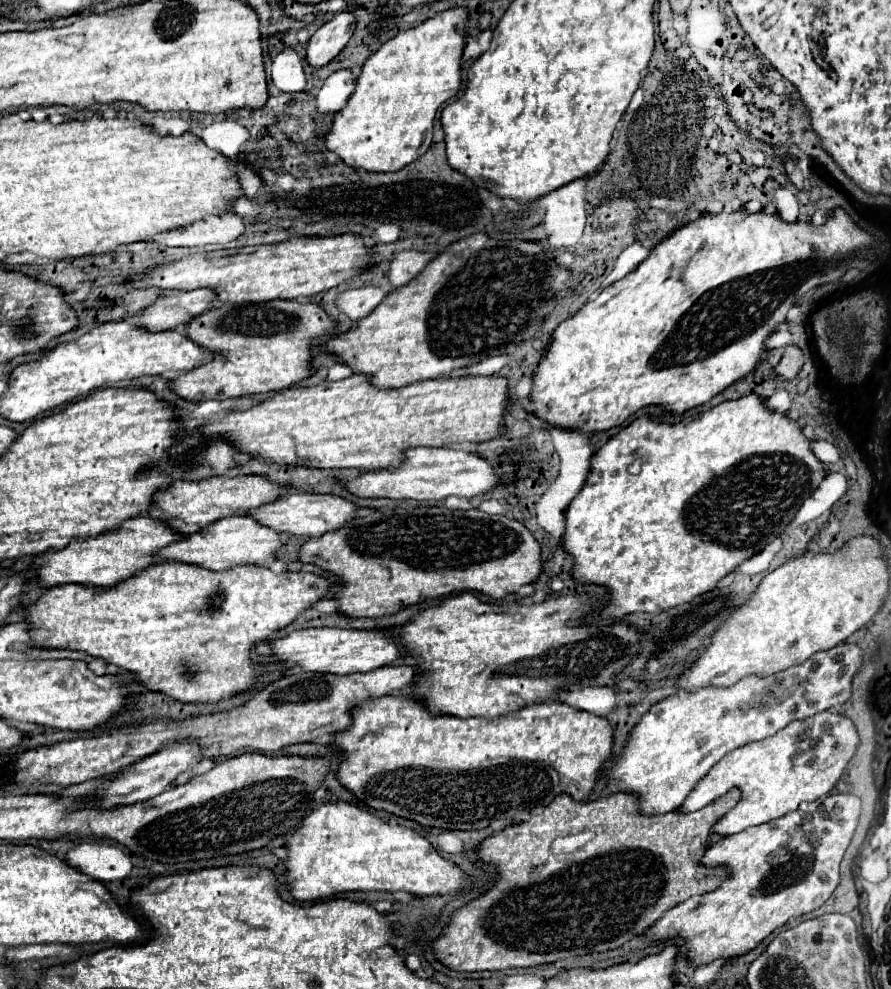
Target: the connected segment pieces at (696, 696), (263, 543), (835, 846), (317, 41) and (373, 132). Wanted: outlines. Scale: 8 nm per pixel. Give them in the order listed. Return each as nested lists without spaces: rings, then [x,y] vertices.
[[[840,644],[832,650],[824,650],[808,658],[808,662],[800,666],[792,666],[792,670],[784,670],[780,674],[772,674],[768,678],[742,678],[736,686],[730,688],[700,688],[694,694],[678,690],[668,698],[656,702],[630,730],[628,742],[614,766],[606,772],[606,780],[610,784],[620,786],[622,792],[638,796],[640,814],[666,814],[680,806],[692,786],[704,778],[704,774],[730,750],[744,746],[752,740],[764,740],[766,736],[776,734],[780,728],[790,724],[792,720],[802,720],[814,716],[816,712],[824,712],[832,706],[844,704],[852,694],[852,678],[860,670],[862,650],[856,644]]]
[[[228,516],[220,518],[218,522],[212,522],[204,530],[192,534],[192,536],[182,536],[180,540],[174,540],[172,544],[164,546],[156,556],[162,560],[176,560],[176,562],[186,562],[194,564],[206,570],[226,570],[238,564],[254,564],[258,560],[268,560],[274,558],[274,554],[282,546],[282,534],[272,532],[264,526],[260,526],[254,518],[248,516]]]
[[[832,794],[828,798],[822,798],[820,802],[806,802],[798,810],[766,822],[764,826],[752,826],[748,830],[742,830],[740,834],[734,834],[732,838],[720,838],[716,844],[710,844],[706,848],[700,864],[728,866],[730,878],[714,892],[690,898],[668,910],[654,926],[648,928],[644,936],[658,942],[682,936],[684,940],[688,940],[686,958],[692,966],[704,966],[718,958],[732,960],[744,956],[746,952],[754,950],[764,938],[768,938],[776,928],[782,928],[788,920],[820,908],[830,898],[840,882],[840,860],[852,840],[858,816],[860,798],[852,794]]]
[[[352,12],[336,14],[328,24],[316,30],[306,48],[306,62],[314,68],[326,66],[332,58],[336,58],[348,40],[352,38],[356,20]]]
[[[452,8],[448,12],[440,12],[438,16],[412,30],[400,32],[384,46],[380,46],[380,50],[364,62],[350,100],[340,112],[334,114],[332,128],[322,134],[326,148],[338,154],[344,164],[366,172],[398,172],[420,158],[432,144],[432,124],[438,108],[452,100],[460,90],[466,20],[466,8]]]

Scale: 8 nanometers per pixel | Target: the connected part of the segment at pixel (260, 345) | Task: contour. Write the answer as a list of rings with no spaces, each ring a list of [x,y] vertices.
[[[274,300],[264,304],[212,306],[188,322],[186,336],[210,350],[214,358],[174,378],[170,388],[190,402],[288,390],[310,376],[310,340],[332,328],[332,318],[314,302]]]

